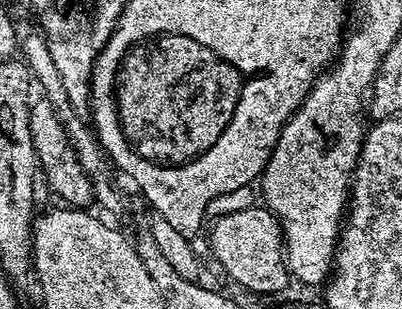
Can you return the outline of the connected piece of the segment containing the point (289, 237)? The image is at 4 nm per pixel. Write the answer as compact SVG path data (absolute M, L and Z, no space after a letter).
M349 68L349 72L341 72L341 88L337 88L337 80L324 80L312 85L301 107L282 128L277 145L270 152L265 170L259 177L266 200L264 203L280 221L287 267L296 279L298 276L305 284L320 285L330 275L339 239L339 225L347 208L347 189L353 169L357 167L357 159L361 157L363 128L357 125L357 100L362 93L357 84L361 84L361 76L357 76L357 68Z

